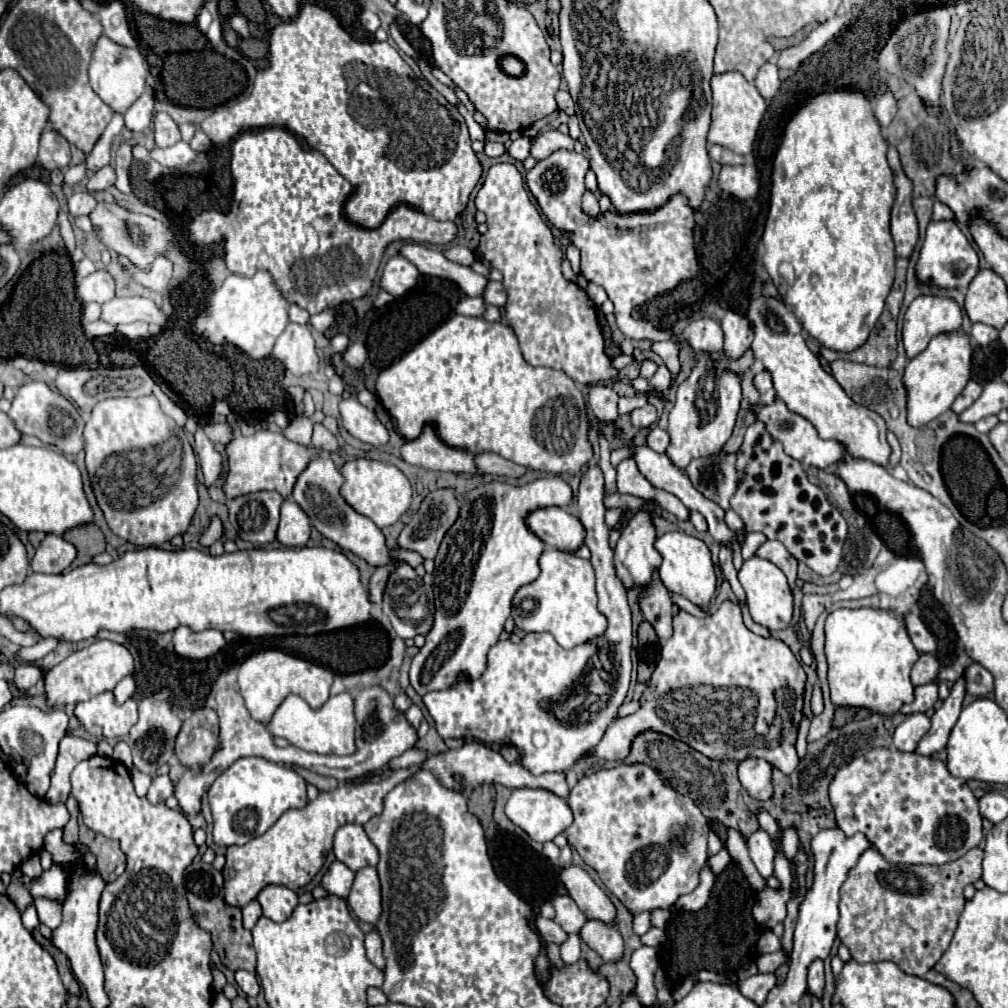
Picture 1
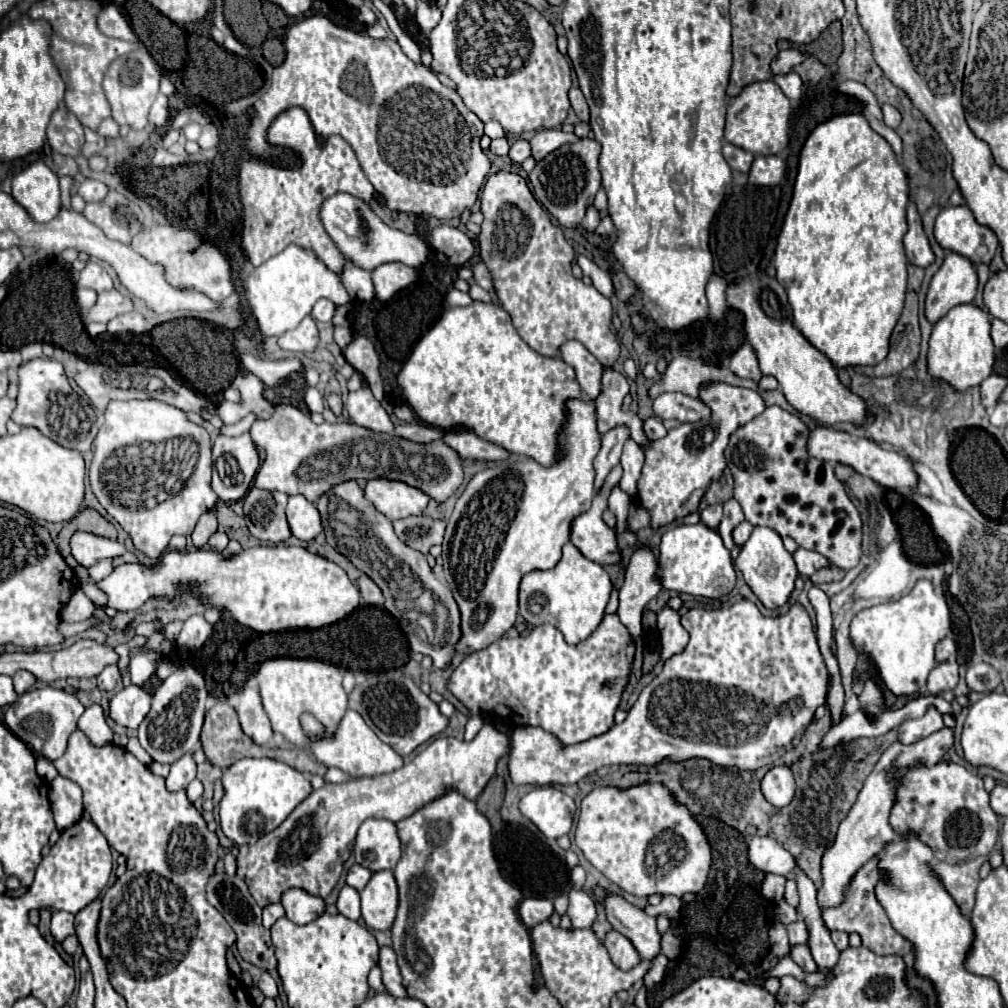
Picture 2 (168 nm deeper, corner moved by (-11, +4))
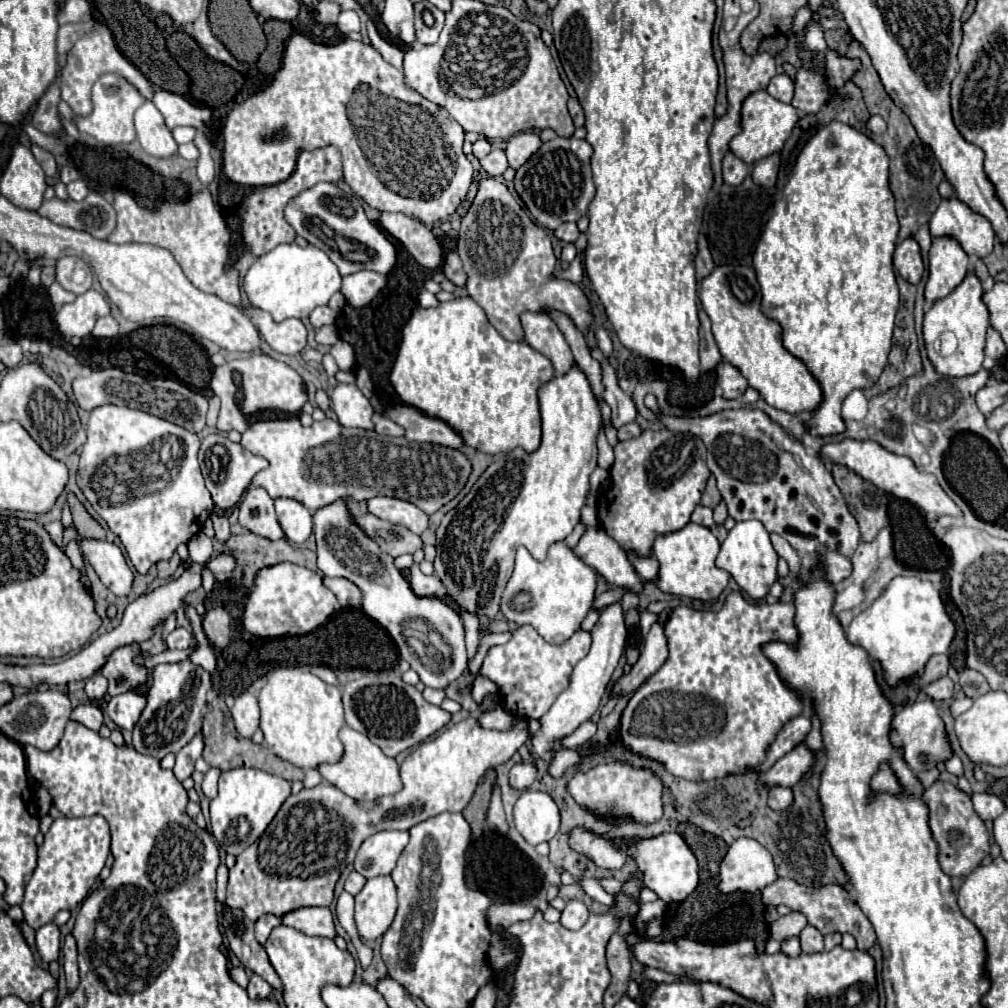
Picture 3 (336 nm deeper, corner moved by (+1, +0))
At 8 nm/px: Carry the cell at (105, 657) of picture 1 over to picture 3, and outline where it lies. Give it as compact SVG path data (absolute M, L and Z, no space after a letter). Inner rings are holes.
M96 673L94 677L90 677L86 681L86 695L92 701L100 701L106 695L106 689L108 689L108 681L100 673Z

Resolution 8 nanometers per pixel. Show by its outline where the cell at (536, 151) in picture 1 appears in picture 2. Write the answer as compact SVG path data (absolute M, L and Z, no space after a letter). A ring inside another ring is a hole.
M542 129L538 131L532 139L530 139L530 145L532 145L532 157L536 161L544 159L548 153L556 151L558 147L566 145L566 143L576 143L578 137L574 133L566 133L562 129Z

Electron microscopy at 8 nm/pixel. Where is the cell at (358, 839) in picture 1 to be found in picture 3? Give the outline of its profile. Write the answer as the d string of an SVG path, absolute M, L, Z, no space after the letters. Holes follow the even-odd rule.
M380 831L366 839L358 849L354 869L366 879L390 875L402 849L408 843L408 831Z

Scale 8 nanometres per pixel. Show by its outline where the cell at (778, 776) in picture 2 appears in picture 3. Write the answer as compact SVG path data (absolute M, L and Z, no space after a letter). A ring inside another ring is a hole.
M774 787L774 791L768 793L768 805L774 809L774 811L786 811L794 801L794 795L792 795L792 789L788 787Z

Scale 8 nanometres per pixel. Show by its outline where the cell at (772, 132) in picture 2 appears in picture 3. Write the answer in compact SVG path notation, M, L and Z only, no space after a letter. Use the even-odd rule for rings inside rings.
M756 91L742 105L742 133L732 139L730 151L734 155L738 155L742 161L746 161L748 165L752 165L758 159L764 159L764 157L780 151L784 147L786 139L790 137L794 125L798 123L798 119L800 119L798 109L774 99L766 91Z

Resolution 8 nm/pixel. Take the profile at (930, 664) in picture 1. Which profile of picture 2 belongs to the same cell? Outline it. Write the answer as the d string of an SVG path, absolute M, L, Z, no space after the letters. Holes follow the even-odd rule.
M938 663L928 675L928 691L942 693L954 689L958 683L958 663Z

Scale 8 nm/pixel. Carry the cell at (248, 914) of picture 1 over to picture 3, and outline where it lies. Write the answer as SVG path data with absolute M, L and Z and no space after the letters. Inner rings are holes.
M262 915L262 919L258 919L258 923L256 923L256 939L258 939L258 943L264 945L270 931L274 927L278 927L278 925L280 925L280 919L276 915Z

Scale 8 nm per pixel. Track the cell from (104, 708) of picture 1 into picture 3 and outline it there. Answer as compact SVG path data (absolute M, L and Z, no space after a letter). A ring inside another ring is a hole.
M128 691L128 693L122 693L122 695L116 695L108 701L106 705L106 713L110 715L110 719L126 729L126 731L132 731L140 713L144 711L146 707L146 697L140 695L140 693L134 693L134 691Z

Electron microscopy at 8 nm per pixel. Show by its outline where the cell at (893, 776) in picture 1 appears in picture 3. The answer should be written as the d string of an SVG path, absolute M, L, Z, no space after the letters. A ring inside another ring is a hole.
M934 783L924 791L924 801L930 807L930 829L940 847L942 871L954 879L970 875L990 853L990 833L984 821L974 813L972 799L950 783Z

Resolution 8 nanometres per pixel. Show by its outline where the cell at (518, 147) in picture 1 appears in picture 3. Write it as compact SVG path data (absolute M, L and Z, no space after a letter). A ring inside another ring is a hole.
M500 149L490 151L486 157L482 157L482 159L480 159L480 167L482 167L488 175L492 175L492 177L502 175L502 173L506 171L506 167L508 167L504 151L500 151Z

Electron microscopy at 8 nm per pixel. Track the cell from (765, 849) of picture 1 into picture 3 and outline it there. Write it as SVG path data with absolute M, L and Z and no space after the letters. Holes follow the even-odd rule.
M736 839L720 863L720 893L762 891L778 879L772 855L756 839Z

